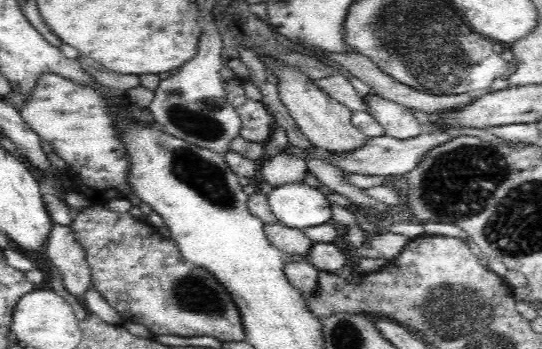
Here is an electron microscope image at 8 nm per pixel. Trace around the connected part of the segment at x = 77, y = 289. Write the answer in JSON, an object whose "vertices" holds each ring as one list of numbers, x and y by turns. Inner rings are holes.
{"vertices":[[51,224,47,254,51,264,59,270,67,292,80,302,86,299,92,293,91,269,83,245,75,241,70,226]]}

